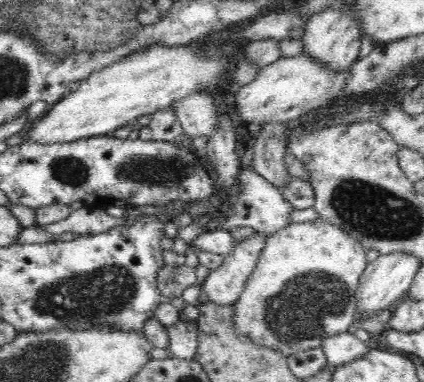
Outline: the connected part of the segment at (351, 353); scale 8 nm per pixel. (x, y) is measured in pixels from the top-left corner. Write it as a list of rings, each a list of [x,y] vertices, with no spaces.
[[[347,331],[329,337],[321,347],[327,360],[337,366],[364,359],[373,350],[373,346],[363,343]]]

